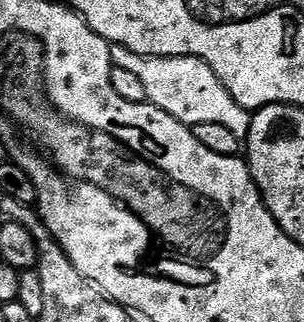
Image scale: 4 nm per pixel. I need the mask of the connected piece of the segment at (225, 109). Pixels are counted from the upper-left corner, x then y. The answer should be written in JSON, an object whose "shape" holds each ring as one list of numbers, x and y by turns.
{"shape":[[112,47,113,64,122,69,130,69,142,81,146,89,149,103,158,109,170,113,180,123,194,128,198,125,207,125,214,121,218,125,226,125,234,137,241,141,247,140,252,124,252,115,222,85,222,81,201,59,189,59,186,55,177,55,170,59,163,59,157,55,135,55,125,47]]}

